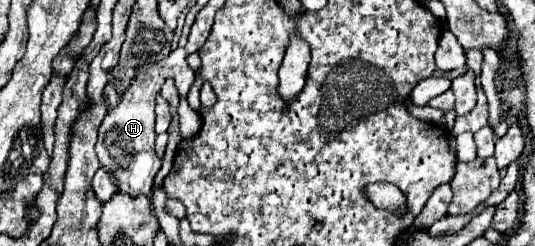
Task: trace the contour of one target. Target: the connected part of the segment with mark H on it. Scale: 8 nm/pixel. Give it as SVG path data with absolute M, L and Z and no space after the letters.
M184 48L172 50L170 56L164 58L162 62L138 66L130 86L120 94L118 106L114 110L108 110L108 114L104 116L104 120L100 124L98 142L96 142L100 164L114 172L114 176L118 178L120 192L128 194L132 198L142 196L142 194L148 196L152 192L154 176L158 174L160 164L162 164L162 160L158 158L156 150L154 150L154 140L156 140L154 106L156 106L156 94L160 92L162 82L166 78L176 80L178 92L186 98L186 94L188 94L188 90L194 82L194 70L186 62L186 50Z

